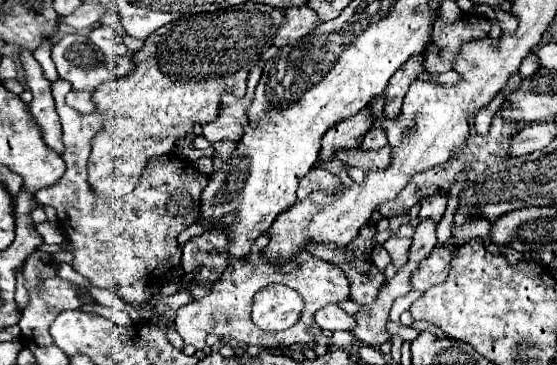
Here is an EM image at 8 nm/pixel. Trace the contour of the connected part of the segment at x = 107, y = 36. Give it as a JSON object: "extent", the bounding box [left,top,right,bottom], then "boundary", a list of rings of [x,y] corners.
{"extent":[88,24,128,56],"boundary":[[[102,24],[100,28],[94,28],[88,36],[96,46],[100,46],[104,50],[106,56],[120,56],[120,54],[128,54],[128,48],[122,44],[122,38],[106,24]]]}

